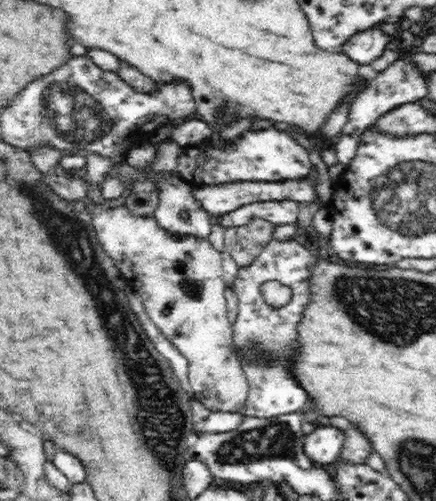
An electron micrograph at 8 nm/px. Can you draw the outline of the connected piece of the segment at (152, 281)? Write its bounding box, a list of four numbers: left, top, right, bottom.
[77,140,249,413]

